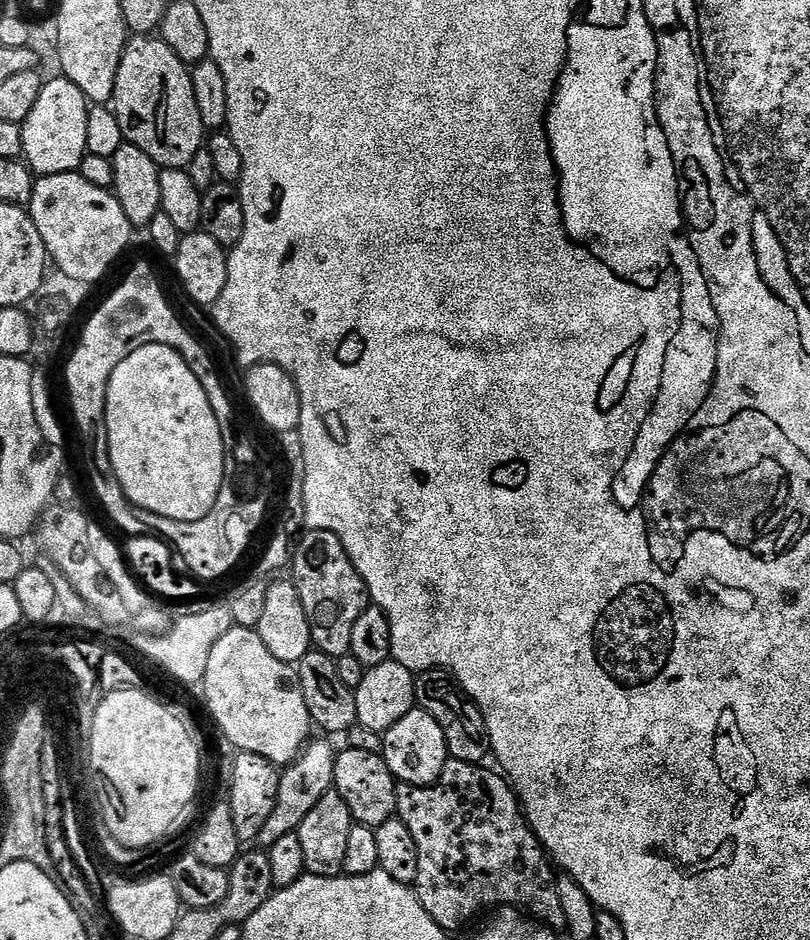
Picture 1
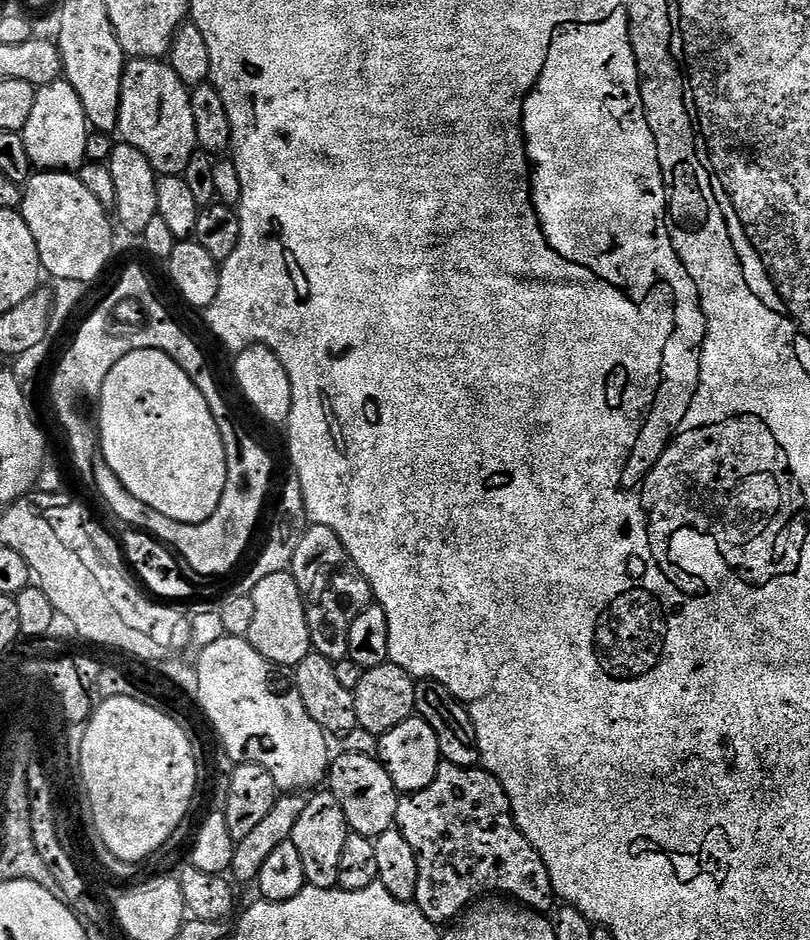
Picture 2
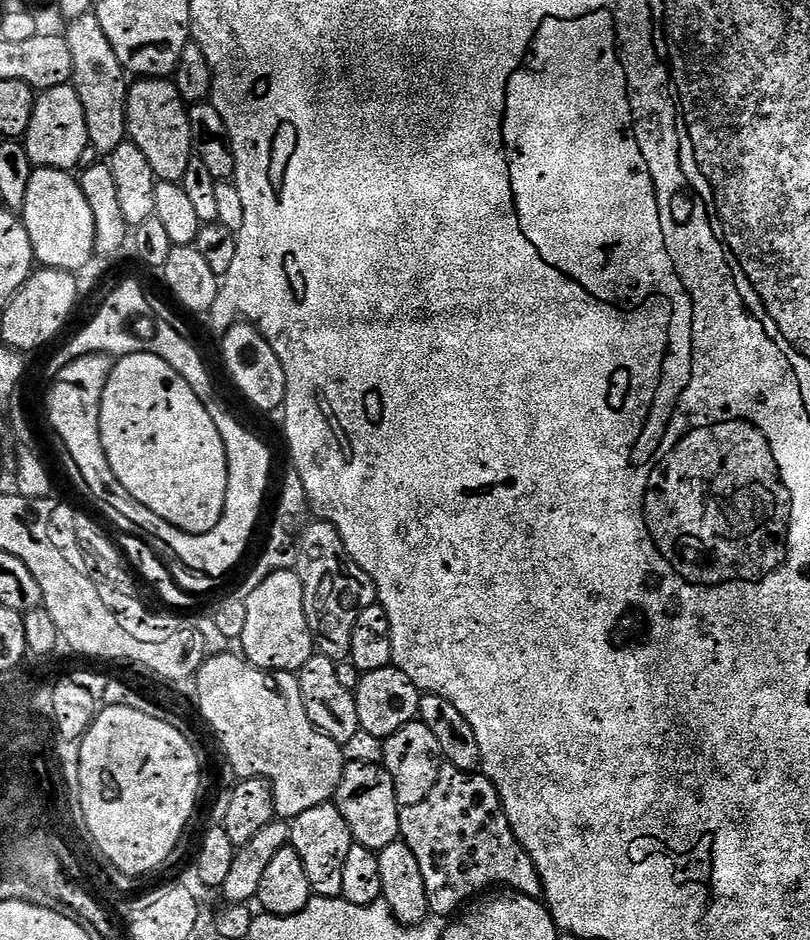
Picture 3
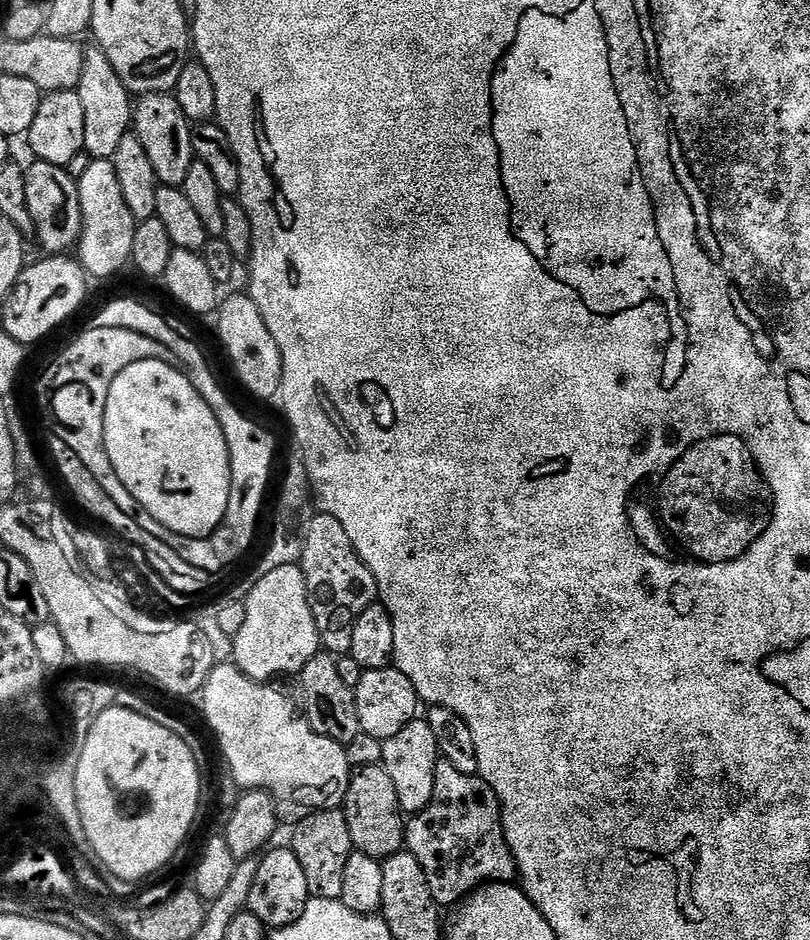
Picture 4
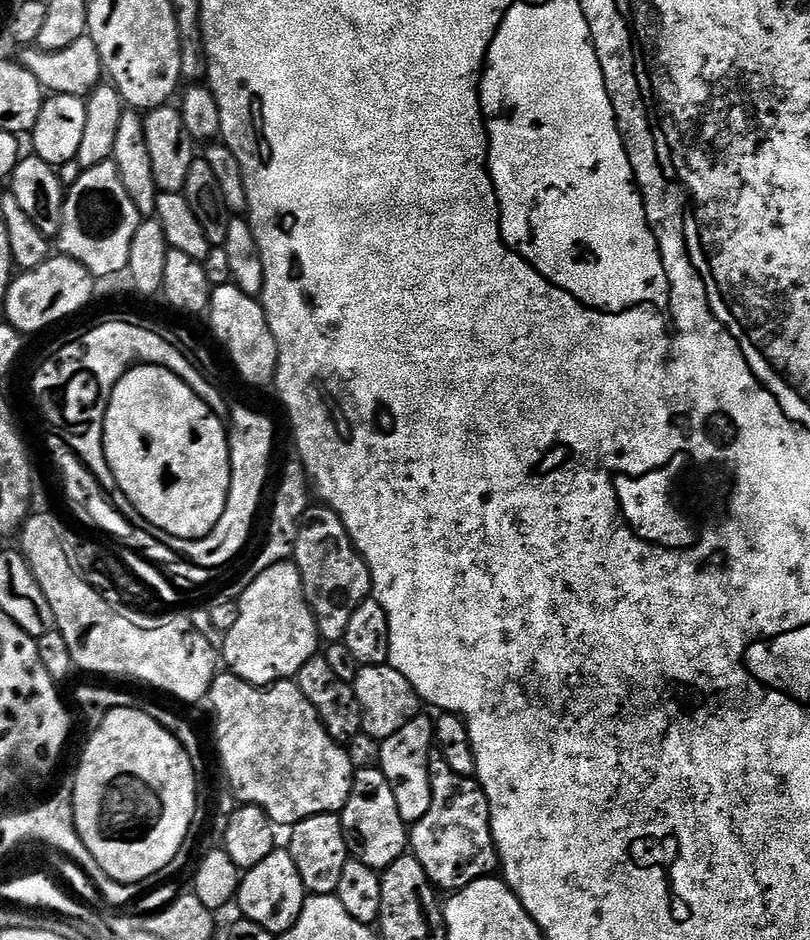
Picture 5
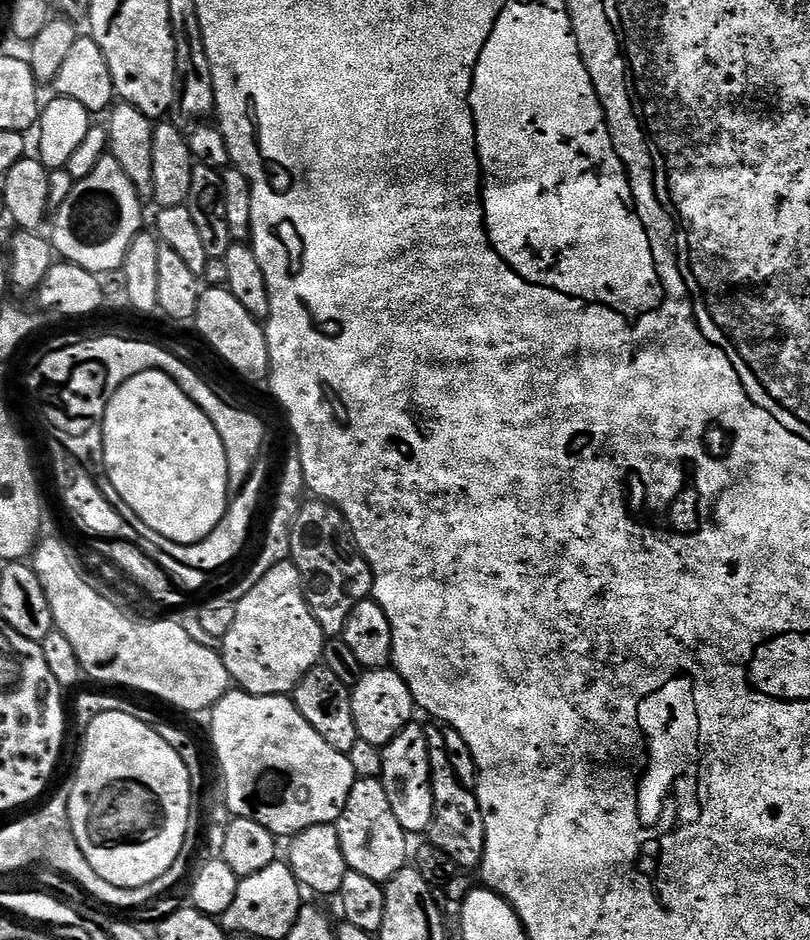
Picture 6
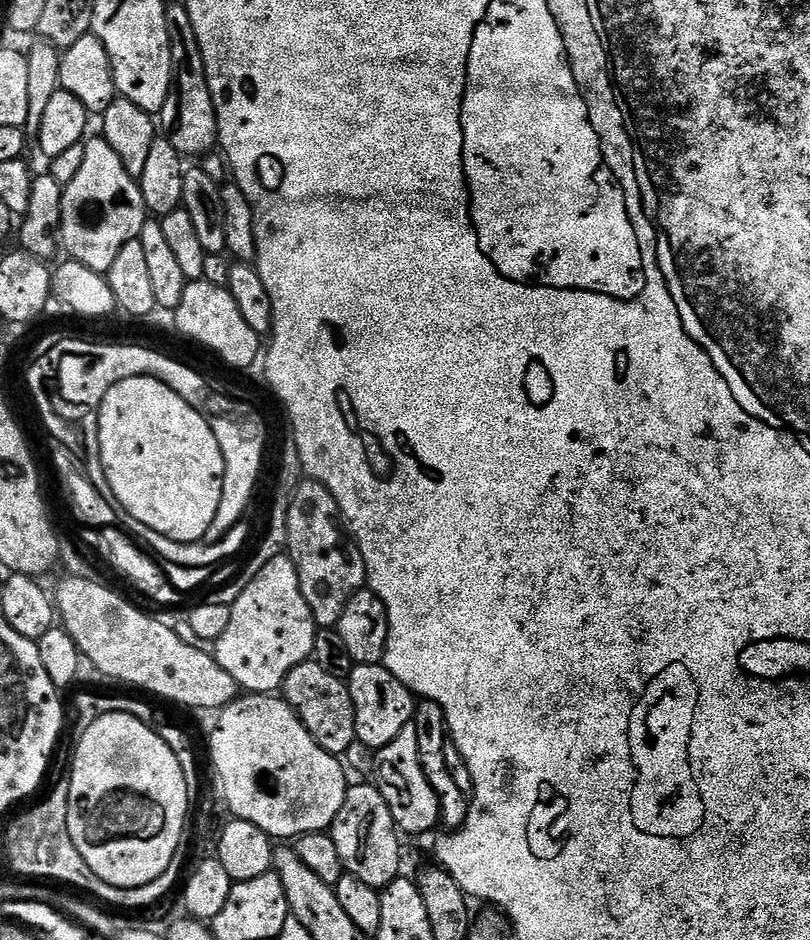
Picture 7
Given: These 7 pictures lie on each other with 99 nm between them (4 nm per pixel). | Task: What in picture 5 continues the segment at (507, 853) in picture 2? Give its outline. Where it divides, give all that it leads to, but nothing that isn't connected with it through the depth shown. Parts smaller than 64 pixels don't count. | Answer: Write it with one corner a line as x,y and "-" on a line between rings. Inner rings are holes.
432,751
428,756
428,773
430,774
430,810
416,824
411,825
408,833
408,846
411,855
422,862
422,870
426,870
428,881
433,888
444,894
451,894
460,888
470,886
470,882
478,882
483,876
493,875
499,869
500,856
496,853
494,834
490,826
490,806
486,794
480,789
480,781
454,774
442,754

